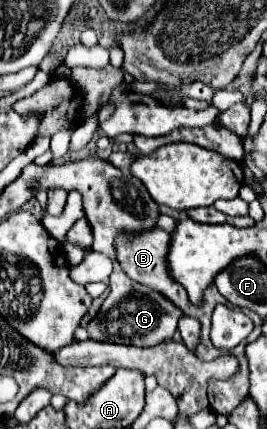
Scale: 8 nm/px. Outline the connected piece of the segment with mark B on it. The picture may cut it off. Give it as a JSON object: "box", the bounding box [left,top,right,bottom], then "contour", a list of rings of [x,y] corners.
{"box":[116,227,224,361],"contour":[[[152,227],[150,231],[138,231],[138,235],[118,235],[118,249],[116,249],[116,255],[118,255],[118,263],[120,267],[126,271],[126,275],[146,287],[152,287],[154,291],[158,291],[160,295],[166,295],[166,299],[170,299],[176,307],[182,309],[184,315],[188,317],[194,317],[202,323],[202,331],[200,331],[200,341],[198,341],[198,347],[194,349],[194,355],[202,361],[212,361],[220,355],[220,349],[216,349],[211,340],[208,339],[208,329],[211,329],[211,316],[212,309],[216,307],[217,303],[224,303],[224,297],[218,293],[218,289],[214,285],[210,285],[206,291],[204,291],[204,297],[202,297],[202,305],[192,305],[186,291],[170,279],[168,275],[168,269],[166,269],[166,253],[168,253],[168,243],[170,243],[170,235],[160,229],[160,227]]]}

